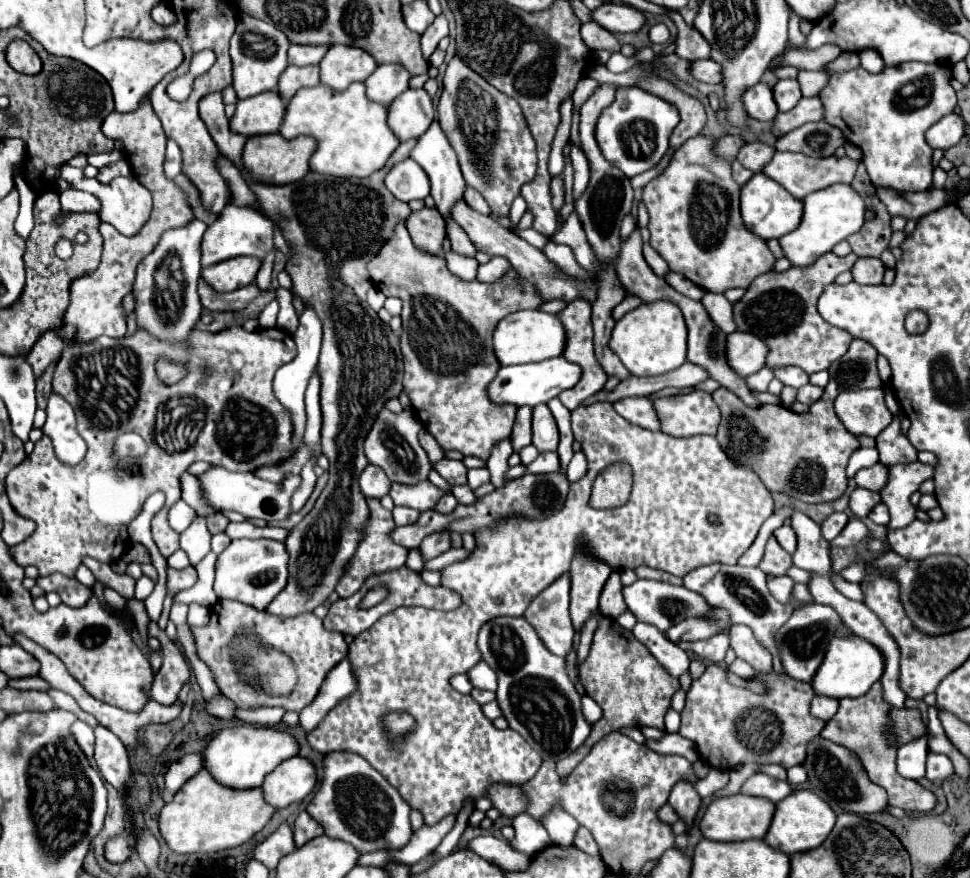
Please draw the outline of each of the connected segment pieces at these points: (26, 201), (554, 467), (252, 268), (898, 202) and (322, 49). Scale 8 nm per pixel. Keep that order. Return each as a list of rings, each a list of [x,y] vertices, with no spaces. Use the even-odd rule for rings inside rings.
[[[15,176],[15,186],[21,194],[21,212],[15,220],[15,232],[19,232],[19,236],[23,236],[23,240],[27,240],[31,230],[33,230],[33,200],[35,200],[35,194],[31,192],[31,188],[25,182],[23,176]]]
[[[545,452],[539,454],[529,466],[525,466],[527,474],[549,474],[549,472],[557,472],[559,470],[559,460],[555,452]]]
[[[239,256],[233,260],[223,260],[221,264],[213,264],[213,268],[203,268],[201,274],[217,292],[233,292],[241,286],[253,284],[259,266],[261,260],[257,260],[257,256]]]
[[[877,188],[877,196],[887,206],[891,216],[903,216],[905,220],[915,220],[915,222],[927,212],[933,212],[935,208],[941,208],[947,203],[945,190],[897,194],[887,188]]]
[[[291,44],[291,48],[289,48],[289,64],[297,64],[297,66],[319,64],[327,50],[329,50],[329,46],[325,46],[325,44],[321,44],[321,46]]]

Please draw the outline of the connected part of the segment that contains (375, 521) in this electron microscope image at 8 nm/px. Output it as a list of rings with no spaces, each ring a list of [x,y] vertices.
[[[367,500],[369,504],[369,510],[371,510],[371,516],[369,516],[369,522],[365,526],[365,540],[359,544],[357,552],[355,552],[355,558],[347,564],[345,568],[345,574],[337,586],[337,594],[341,598],[349,598],[351,594],[355,594],[363,582],[369,578],[369,576],[377,576],[381,572],[391,572],[391,570],[397,570],[405,564],[405,558],[407,558],[407,548],[403,546],[397,546],[391,538],[389,538],[389,532],[395,528],[395,522],[393,522],[393,516],[389,510],[385,510],[379,500]]]

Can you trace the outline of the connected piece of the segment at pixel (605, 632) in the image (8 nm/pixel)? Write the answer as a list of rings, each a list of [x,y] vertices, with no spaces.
[[[609,616],[599,618],[591,652],[583,666],[579,668],[579,676],[587,696],[591,696],[601,706],[603,716],[597,724],[593,724],[591,734],[587,736],[585,744],[581,744],[581,748],[577,748],[577,752],[571,752],[567,758],[557,762],[559,778],[569,776],[569,772],[573,772],[573,768],[587,756],[591,746],[613,730],[643,726],[665,730],[663,718],[671,708],[673,694],[679,690],[679,680],[669,676],[669,672],[661,668],[661,664],[651,656],[651,652],[629,630],[621,628],[615,622],[615,618]]]

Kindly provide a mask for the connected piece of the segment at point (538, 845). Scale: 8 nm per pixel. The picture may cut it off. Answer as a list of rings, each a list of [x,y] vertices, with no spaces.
[[[517,816],[513,820],[513,826],[515,838],[511,840],[511,846],[523,854],[535,856],[551,844],[547,830],[541,824],[537,824],[537,820],[533,820],[531,816]]]

